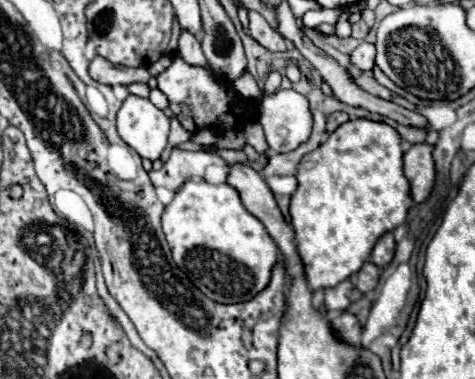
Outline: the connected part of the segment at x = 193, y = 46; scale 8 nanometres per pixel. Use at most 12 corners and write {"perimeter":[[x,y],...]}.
{"perimeter":[[184,28],[178,52],[188,64],[206,64],[198,38]]}

